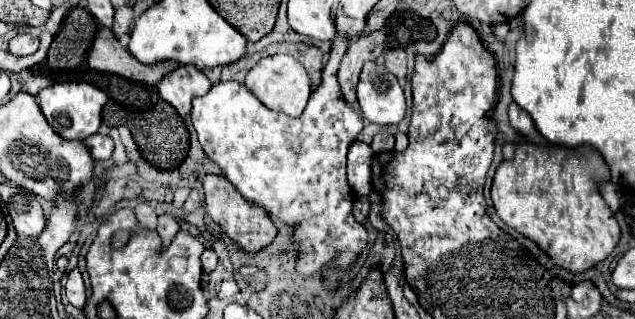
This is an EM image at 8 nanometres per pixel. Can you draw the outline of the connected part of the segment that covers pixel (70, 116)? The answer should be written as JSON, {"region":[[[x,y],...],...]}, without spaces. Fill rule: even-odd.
{"region":[[[55,83],[51,87],[41,89],[37,95],[37,103],[51,129],[57,131],[57,135],[61,135],[63,139],[79,141],[97,133],[97,129],[101,127],[101,109],[107,103],[107,99],[109,97],[91,83]]]}

